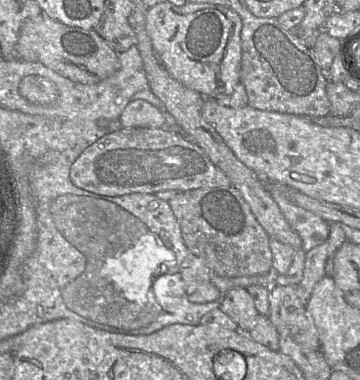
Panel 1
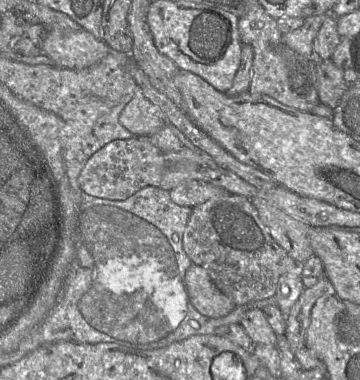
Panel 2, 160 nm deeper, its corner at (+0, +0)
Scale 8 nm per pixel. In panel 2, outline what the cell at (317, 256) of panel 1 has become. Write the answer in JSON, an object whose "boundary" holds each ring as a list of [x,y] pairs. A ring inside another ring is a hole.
{"boundary":[[[323,275],[315,285],[303,290],[287,316],[285,335],[292,349],[306,346],[306,332],[315,302],[322,296],[335,294],[335,288],[326,275]]]}

